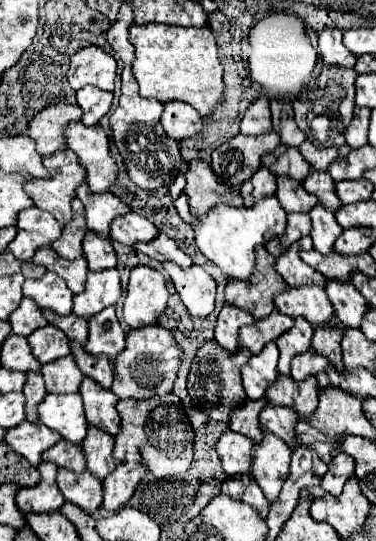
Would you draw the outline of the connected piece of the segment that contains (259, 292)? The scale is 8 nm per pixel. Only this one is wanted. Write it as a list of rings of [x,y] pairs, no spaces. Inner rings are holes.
[[[260,244],[256,248],[256,268],[248,280],[228,278],[226,300],[234,306],[246,308],[256,320],[268,316],[274,310],[274,296],[280,294],[286,284],[274,268],[274,256]]]

